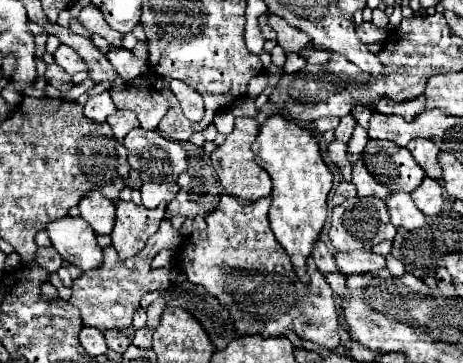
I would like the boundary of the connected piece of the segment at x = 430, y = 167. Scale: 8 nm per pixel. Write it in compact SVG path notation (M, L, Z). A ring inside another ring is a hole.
M418 139L418 141L410 141L406 147L408 147L408 151L412 153L412 157L416 159L416 163L424 169L424 173L428 177L432 177L432 179L440 179L442 177L442 169L438 167L438 161L436 161L436 155L440 151L436 147L436 143Z

